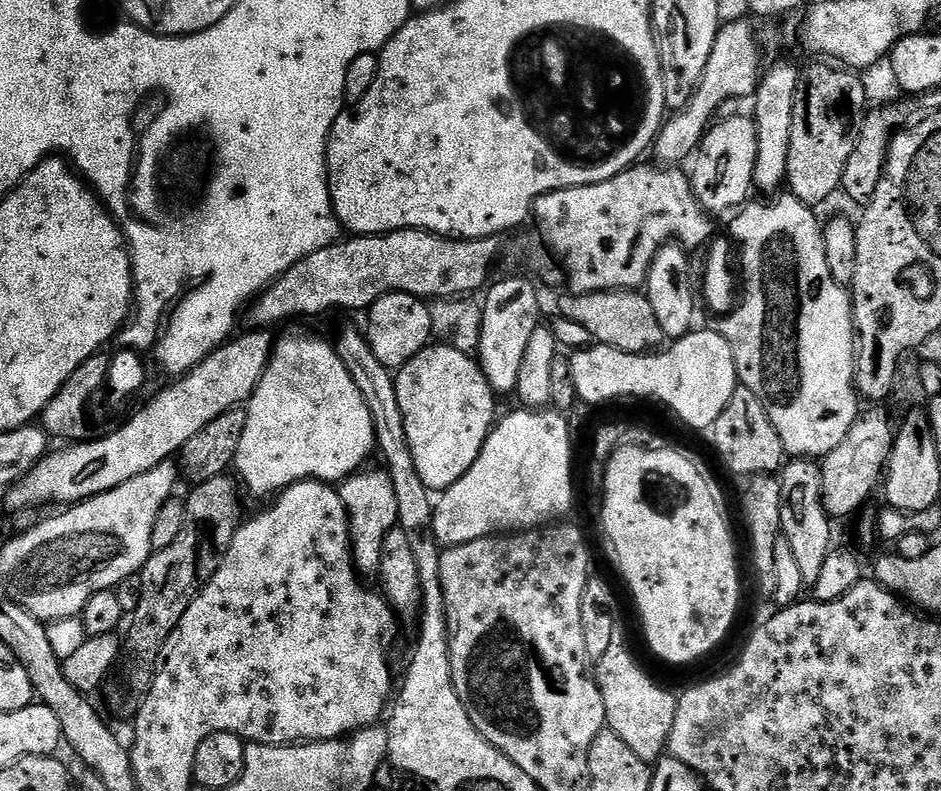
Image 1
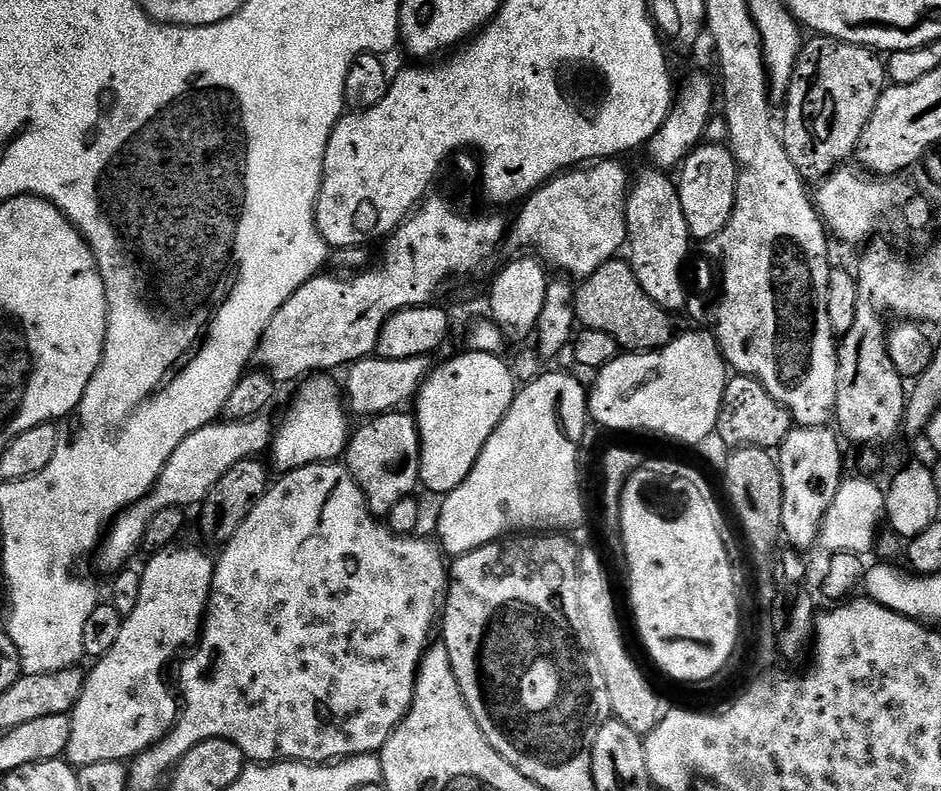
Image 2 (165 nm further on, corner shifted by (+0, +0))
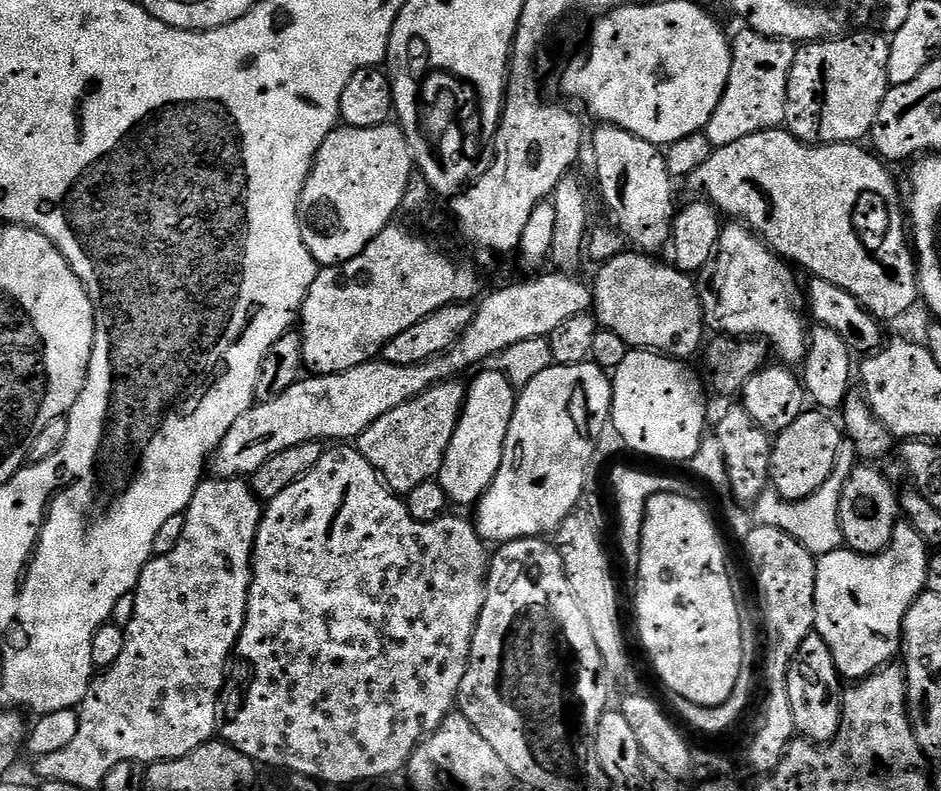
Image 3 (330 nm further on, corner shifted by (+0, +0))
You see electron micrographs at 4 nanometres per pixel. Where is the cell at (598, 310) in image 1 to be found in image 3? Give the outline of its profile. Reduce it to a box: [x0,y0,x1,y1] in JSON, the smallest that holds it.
[590,250,706,358]

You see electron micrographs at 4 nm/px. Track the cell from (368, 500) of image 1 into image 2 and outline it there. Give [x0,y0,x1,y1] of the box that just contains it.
[342,410,420,518]

